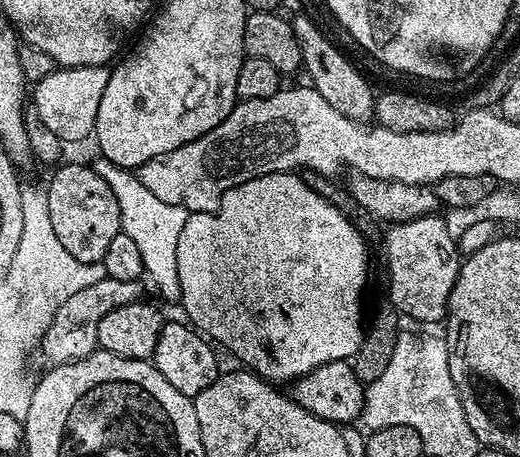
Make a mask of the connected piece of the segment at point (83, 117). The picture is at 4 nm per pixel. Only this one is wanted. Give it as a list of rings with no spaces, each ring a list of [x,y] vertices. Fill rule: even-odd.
[[[102,65],[94,67],[78,67],[66,69],[53,68],[35,82],[30,93],[31,104],[38,111],[40,121],[58,135],[58,139],[65,143],[84,141],[96,132],[98,119],[98,103],[102,103],[102,91],[106,91],[109,70]],[[36,89],[36,90],[34,90]]]

